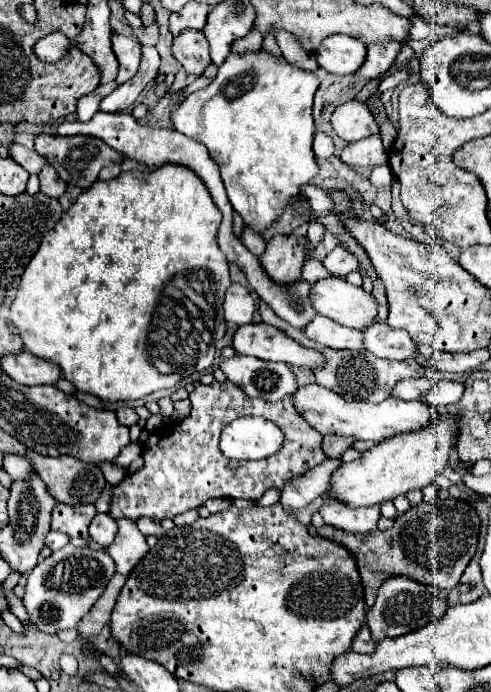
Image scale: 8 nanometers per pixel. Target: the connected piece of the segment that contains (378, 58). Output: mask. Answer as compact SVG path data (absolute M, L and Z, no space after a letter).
M389 42L387 46L367 46L367 60L357 70L357 76L367 82L383 76L395 64L399 50L401 50L401 42Z

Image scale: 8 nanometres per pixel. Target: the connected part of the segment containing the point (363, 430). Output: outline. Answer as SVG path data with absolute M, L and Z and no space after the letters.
M309 384L301 386L297 394L293 394L293 402L299 410L299 414L323 436L325 434L339 434L339 436L355 436L357 440L387 440L397 434L417 432L427 426L431 426L437 420L437 412L433 406L421 400L399 400L399 398L385 398L379 404L367 404L367 402L345 402L339 394L333 394L331 390L325 390L323 386Z

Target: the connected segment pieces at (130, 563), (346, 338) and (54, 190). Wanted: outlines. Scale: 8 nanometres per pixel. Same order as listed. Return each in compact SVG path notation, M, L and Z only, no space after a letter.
M121 518L117 520L117 524L119 524L119 532L113 544L107 548L107 552L115 560L117 572L127 576L135 568L135 564L149 552L149 546L133 520Z
M315 316L303 328L303 332L307 334L307 338L327 348L353 348L353 350L361 348L361 330L345 328L325 316Z
M45 166L45 170L41 170L39 180L41 180L41 192L49 194L51 198L59 198L67 190L67 182L59 178L59 174L53 166Z

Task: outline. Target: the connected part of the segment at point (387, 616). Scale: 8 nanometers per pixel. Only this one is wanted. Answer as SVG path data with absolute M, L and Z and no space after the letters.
M391 576L381 584L375 604L367 612L367 626L371 628L373 640L379 642L381 638L395 638L405 632L417 630L419 622L421 622L421 626L435 622L447 612L447 608L449 608L449 604L441 596L441 590L437 586L427 586L427 584L415 582L409 576Z

